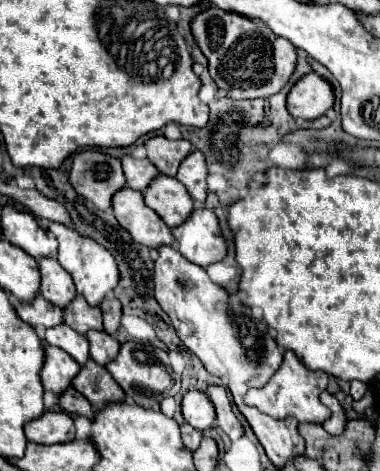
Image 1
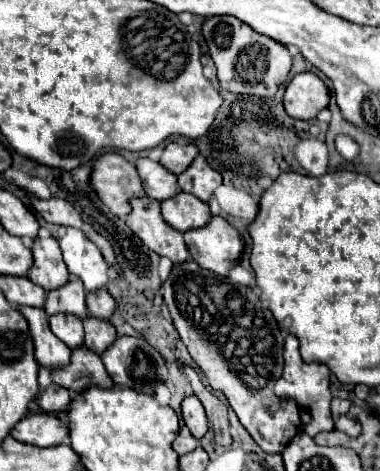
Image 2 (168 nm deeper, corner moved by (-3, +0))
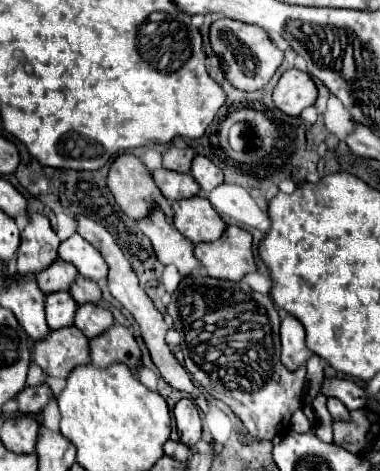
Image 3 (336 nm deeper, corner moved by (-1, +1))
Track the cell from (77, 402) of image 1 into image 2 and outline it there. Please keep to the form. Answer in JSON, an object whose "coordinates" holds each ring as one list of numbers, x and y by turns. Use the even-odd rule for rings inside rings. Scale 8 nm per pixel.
{"coordinates":[[51,384,35,398,35,402,43,412,59,412,71,404,71,394,67,388]]}

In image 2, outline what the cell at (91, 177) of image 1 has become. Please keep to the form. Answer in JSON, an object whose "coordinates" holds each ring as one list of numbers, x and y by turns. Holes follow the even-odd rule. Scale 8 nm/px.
{"coordinates":[[107,152,95,162,91,184,103,204,119,218,131,212,129,200,145,196,135,164,117,152]]}

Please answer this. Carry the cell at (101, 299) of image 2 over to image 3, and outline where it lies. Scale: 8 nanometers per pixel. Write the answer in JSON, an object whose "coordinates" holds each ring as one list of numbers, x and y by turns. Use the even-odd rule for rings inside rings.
{"coordinates":[[79,275,77,283,73,283,71,295,79,305,81,303,97,303,101,299,101,289,97,283,91,283,89,279,81,279,81,275]]}

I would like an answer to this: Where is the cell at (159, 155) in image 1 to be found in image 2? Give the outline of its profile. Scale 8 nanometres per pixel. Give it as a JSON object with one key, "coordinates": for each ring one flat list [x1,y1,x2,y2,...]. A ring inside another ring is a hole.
{"coordinates":[[171,142,171,144,167,144,167,148,161,154,161,164,169,172,181,174,181,172,185,172,189,168,189,164,195,160,197,154,199,154,199,150,197,150,195,144,179,146,177,142]]}

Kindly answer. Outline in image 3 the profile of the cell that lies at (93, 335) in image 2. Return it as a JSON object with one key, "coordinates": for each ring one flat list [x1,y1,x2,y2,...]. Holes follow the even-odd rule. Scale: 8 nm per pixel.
{"coordinates":[[79,305,77,315,75,315,75,327,83,331,87,339,99,337,113,325,113,315,109,309,99,307,99,305]]}

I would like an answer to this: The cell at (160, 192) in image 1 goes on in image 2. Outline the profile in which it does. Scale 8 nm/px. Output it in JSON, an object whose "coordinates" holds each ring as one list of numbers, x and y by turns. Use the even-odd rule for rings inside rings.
{"coordinates":[[179,192,177,196,161,202,161,212,167,224,171,224,179,232,187,232,193,228,203,228,211,220,209,204,201,202,195,196]]}

